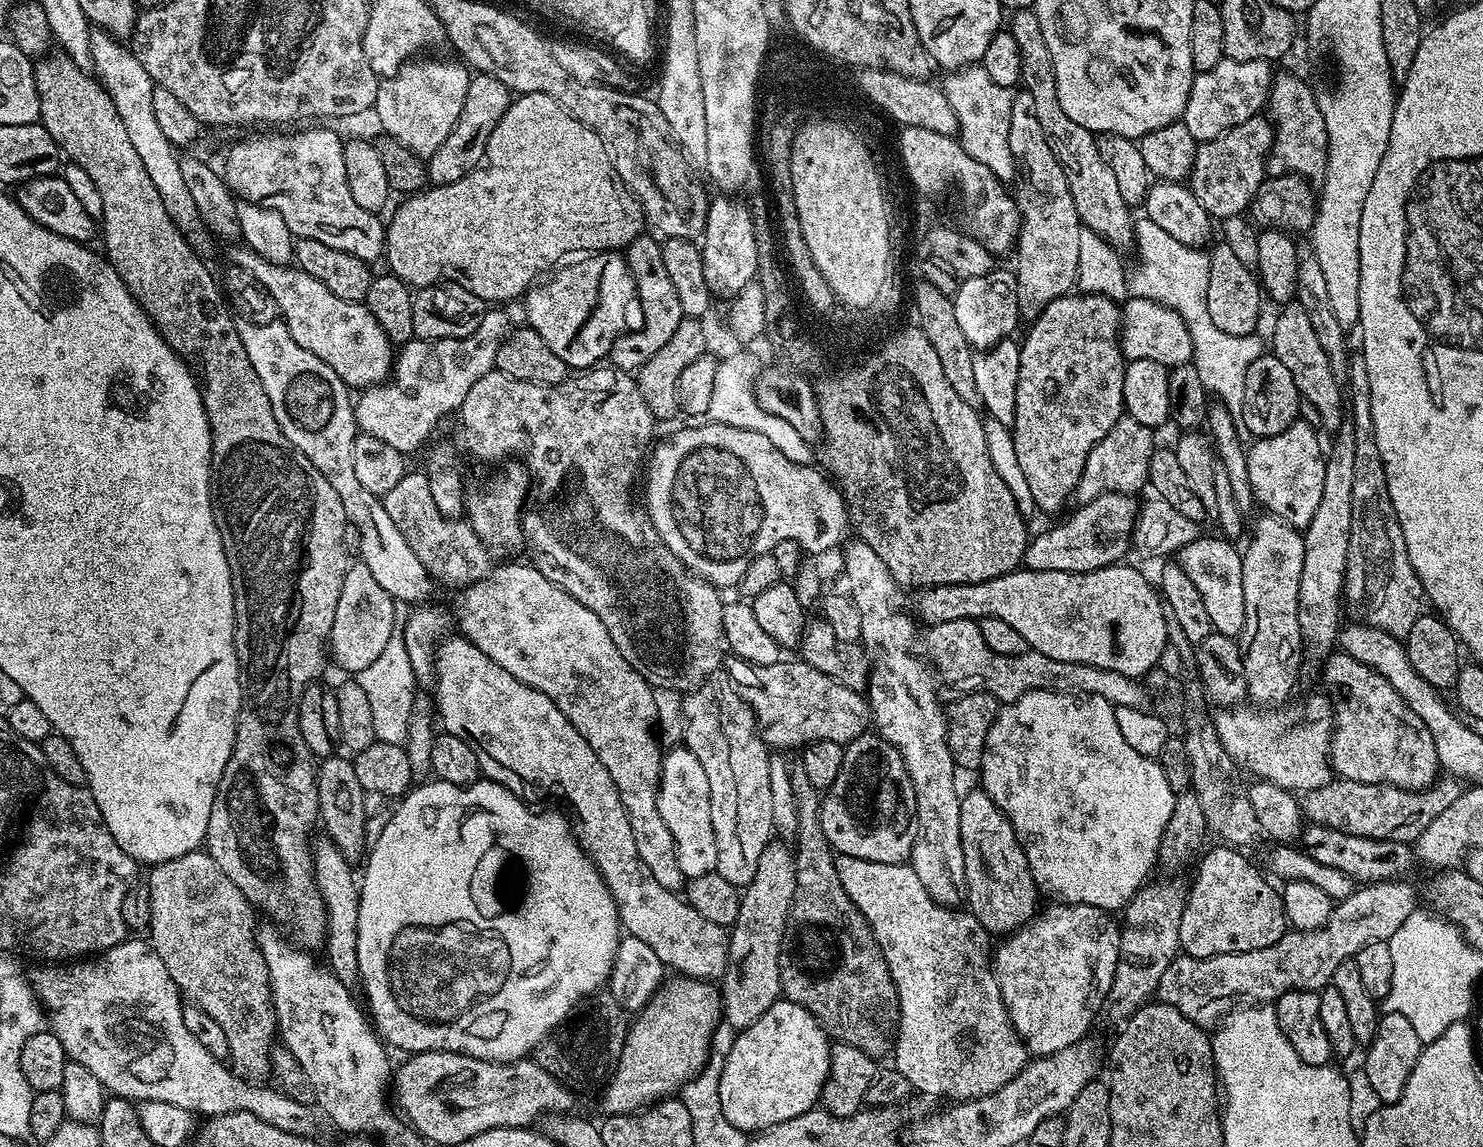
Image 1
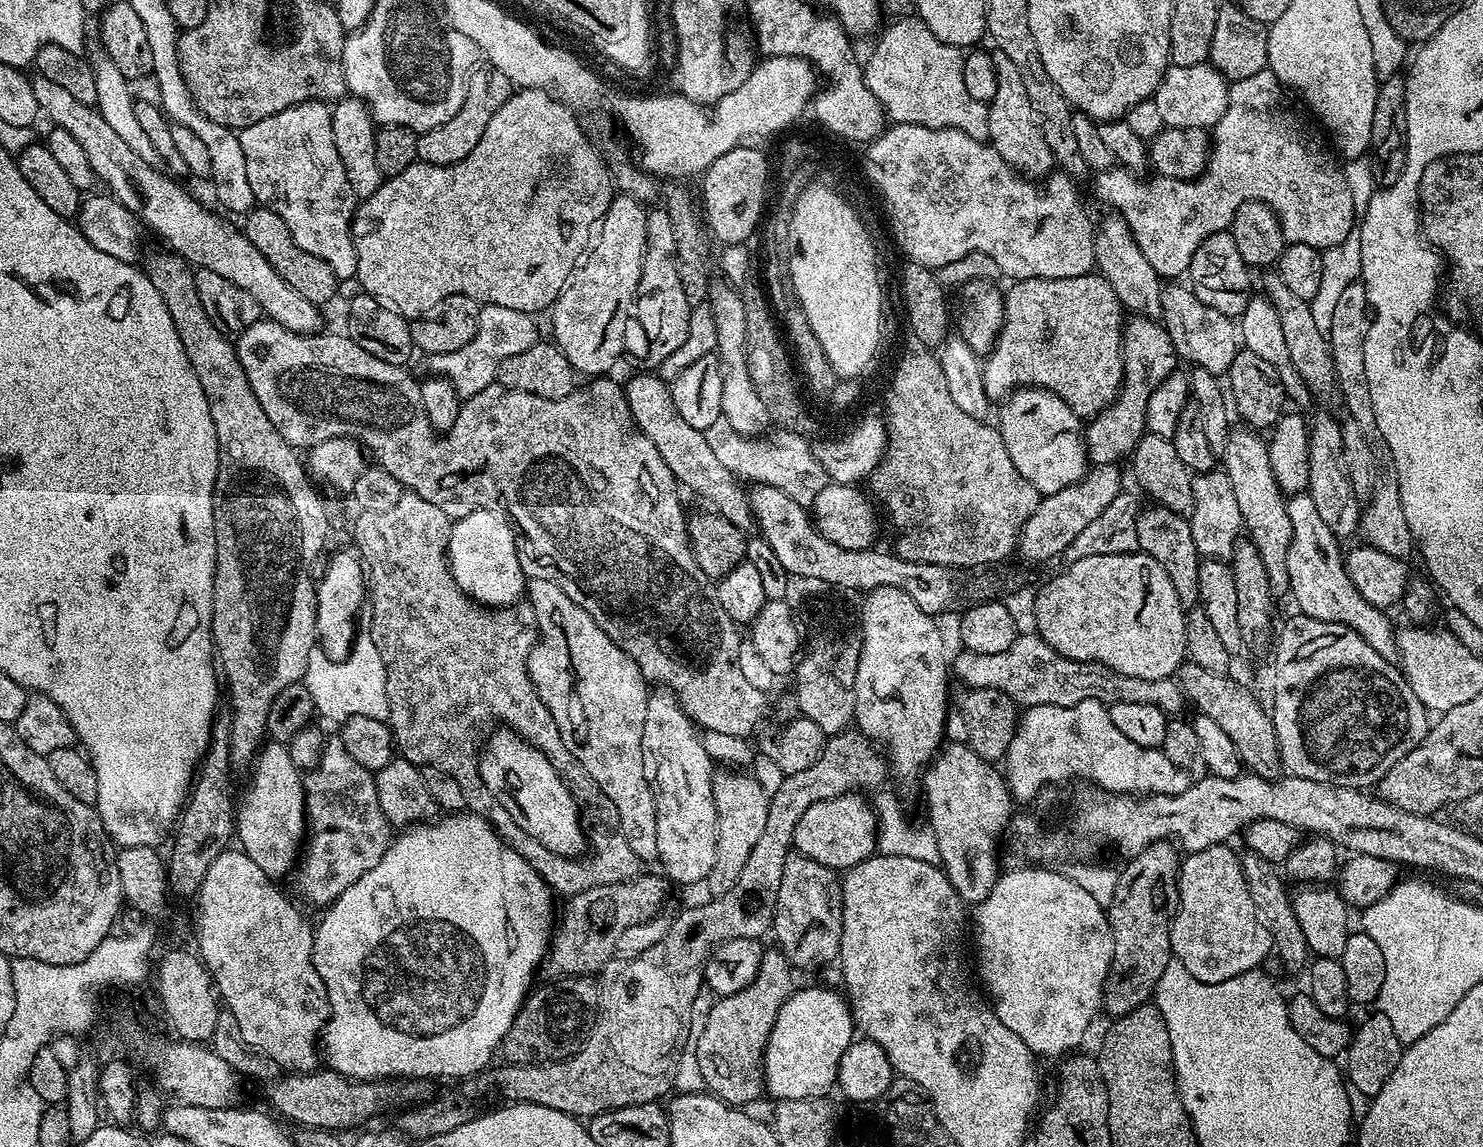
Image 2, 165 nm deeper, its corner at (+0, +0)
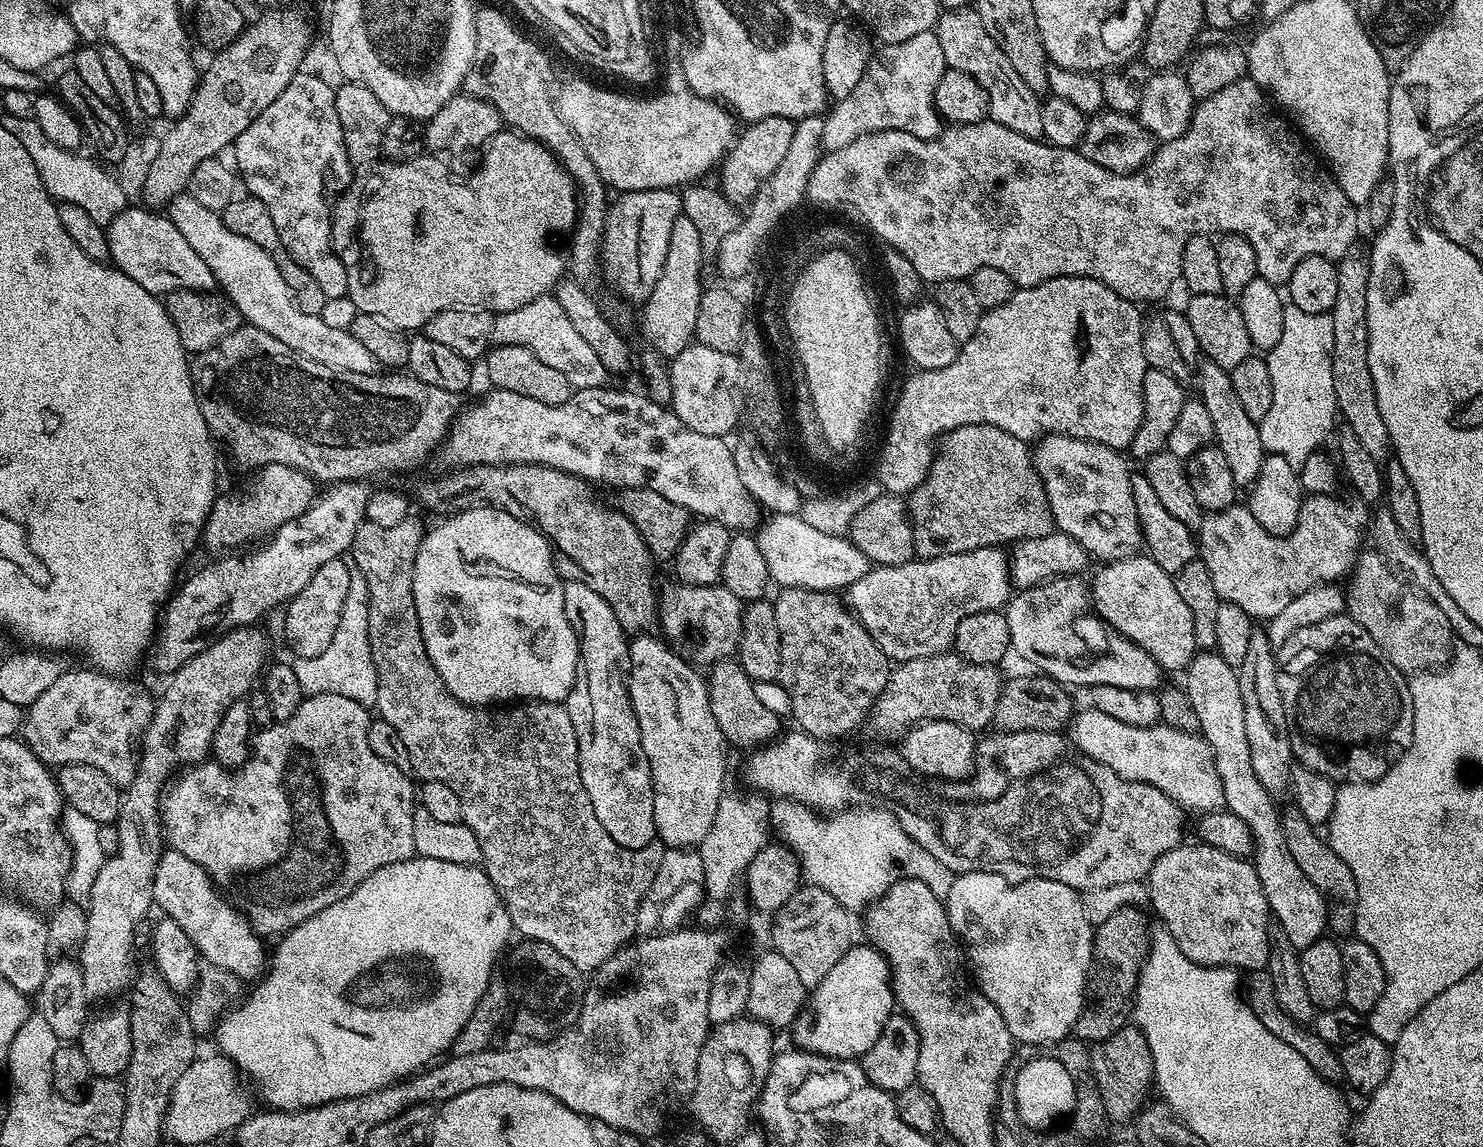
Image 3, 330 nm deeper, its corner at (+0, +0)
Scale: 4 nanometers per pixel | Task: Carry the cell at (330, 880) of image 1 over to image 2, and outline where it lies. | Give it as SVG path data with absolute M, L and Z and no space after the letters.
M268 742L256 753L251 765L252 777L244 797L239 797L235 809L235 835L240 836L239 847L267 876L281 878L297 867L306 844L306 809L304 781L301 769L294 766L287 744Z

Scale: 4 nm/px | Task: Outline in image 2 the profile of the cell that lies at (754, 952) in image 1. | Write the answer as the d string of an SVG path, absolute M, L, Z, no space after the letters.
M780 950L765 951L758 974L754 982L738 994L721 996L715 1001L710 1016L707 1019L700 1037L694 1040L694 1051L697 1054L698 1064L701 1066L704 1082L709 1093L727 1104L735 1106L750 1106L761 1095L765 1095L764 1086L764 1051L770 1042L770 1030L774 1030L774 1018L778 1018L778 1010L786 1006L786 1002L793 996L798 987L796 981L798 969L787 959Z

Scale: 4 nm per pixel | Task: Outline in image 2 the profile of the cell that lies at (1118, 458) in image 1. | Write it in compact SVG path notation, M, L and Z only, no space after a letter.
M1104 462L1093 467L1083 479L1066 490L1058 490L1058 494L1050 494L1041 499L1040 505L1026 518L1026 526L1020 532L1018 556L1029 560L1032 564L1040 564L1043 560L1063 557L1064 551L1082 534L1082 530L1089 522L1094 522L1114 498L1122 491L1120 472L1115 463Z

